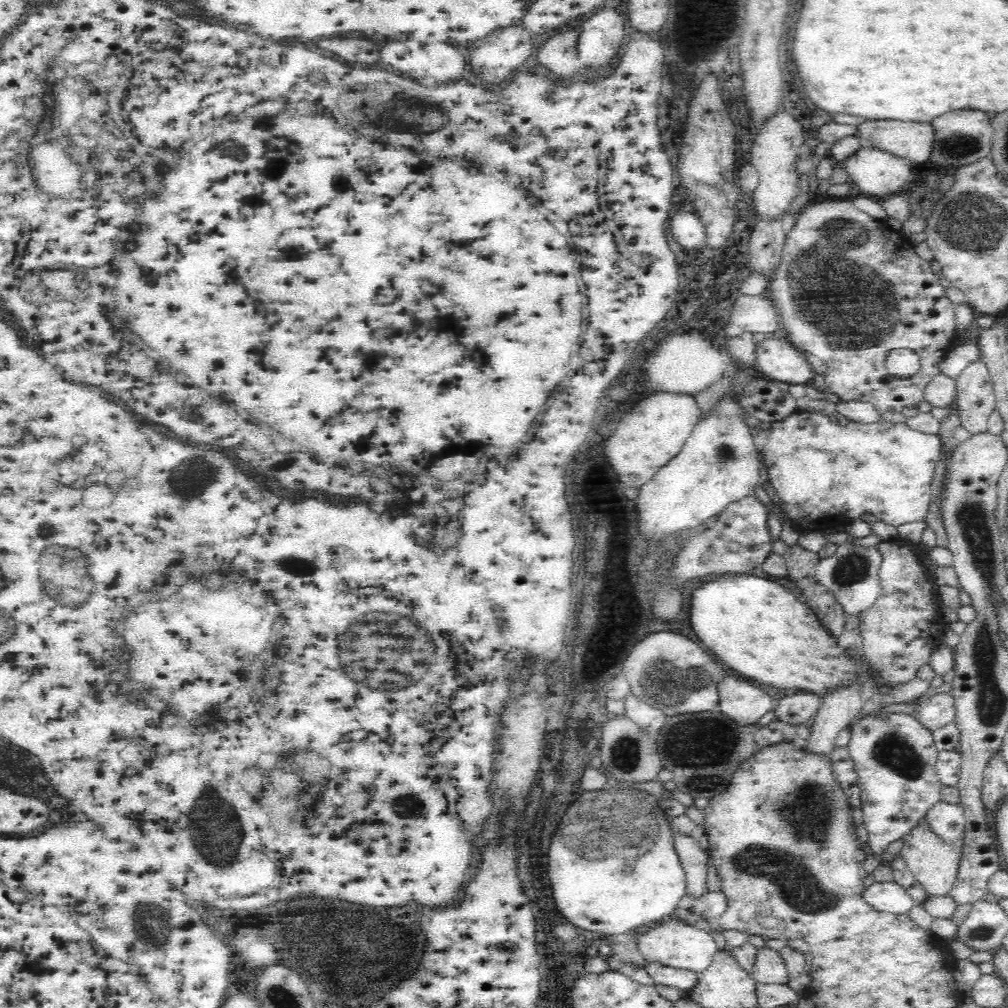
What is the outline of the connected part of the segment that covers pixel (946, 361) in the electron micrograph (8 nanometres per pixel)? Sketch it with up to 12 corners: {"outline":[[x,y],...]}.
{"outline":[[975,335],[939,361],[939,372],[955,380],[970,362],[979,360]]}

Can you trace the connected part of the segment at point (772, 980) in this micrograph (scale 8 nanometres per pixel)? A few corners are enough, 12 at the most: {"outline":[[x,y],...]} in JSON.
{"outline":[[757,950],[750,973],[762,984],[791,980],[781,952]]}

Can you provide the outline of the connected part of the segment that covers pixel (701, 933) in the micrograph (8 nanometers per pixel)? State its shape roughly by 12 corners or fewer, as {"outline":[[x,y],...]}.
{"outline":[[678,918],[635,940],[650,963],[702,972],[719,951],[712,934]]}

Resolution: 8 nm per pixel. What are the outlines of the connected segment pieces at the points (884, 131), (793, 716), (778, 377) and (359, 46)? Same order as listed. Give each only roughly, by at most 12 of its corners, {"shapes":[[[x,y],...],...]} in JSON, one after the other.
{"shapes":[[[867,119],[867,146],[924,164],[934,129],[914,121]],[[798,692],[776,699],[774,721],[806,724],[816,714],[816,695]],[[779,335],[757,343],[768,380],[812,384],[806,354]],[[322,38],[318,46],[348,62],[374,62],[378,44],[366,38]]]}

